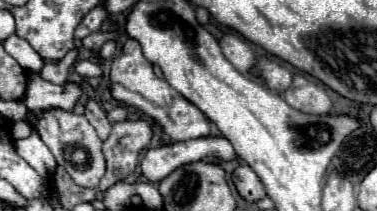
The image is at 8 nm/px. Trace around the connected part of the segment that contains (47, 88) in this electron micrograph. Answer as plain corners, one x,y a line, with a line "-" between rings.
31,74
23,102
35,116
41,116
49,108
61,108
71,112
79,96
81,88
77,84
59,86
43,80
39,74

